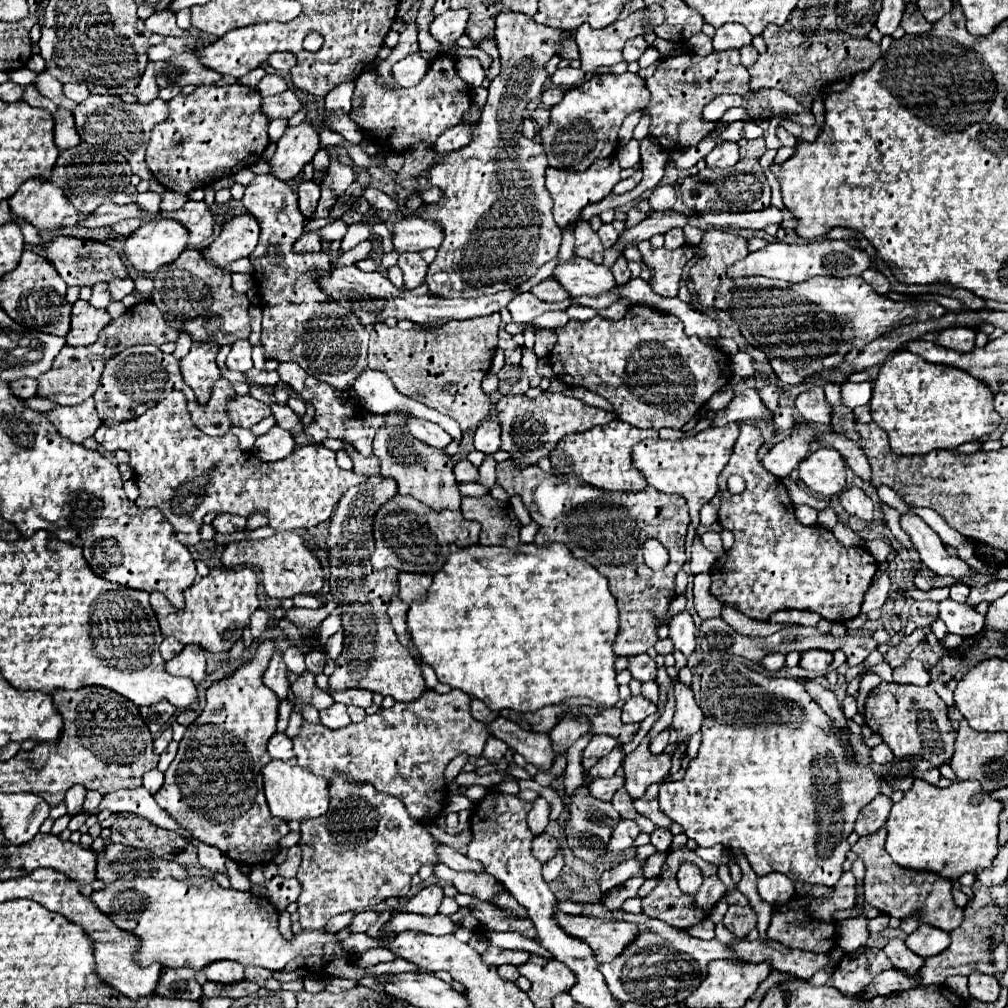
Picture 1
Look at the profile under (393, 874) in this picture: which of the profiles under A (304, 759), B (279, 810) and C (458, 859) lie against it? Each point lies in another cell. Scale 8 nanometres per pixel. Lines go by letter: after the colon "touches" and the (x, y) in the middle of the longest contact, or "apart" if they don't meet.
A: touches (383, 794)
B: touches (325, 811)
C: touches (438, 853)

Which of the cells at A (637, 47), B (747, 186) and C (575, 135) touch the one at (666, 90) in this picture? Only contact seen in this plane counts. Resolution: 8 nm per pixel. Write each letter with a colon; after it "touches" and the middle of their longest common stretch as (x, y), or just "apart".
A: apart
B: apart
C: touches (649, 94)

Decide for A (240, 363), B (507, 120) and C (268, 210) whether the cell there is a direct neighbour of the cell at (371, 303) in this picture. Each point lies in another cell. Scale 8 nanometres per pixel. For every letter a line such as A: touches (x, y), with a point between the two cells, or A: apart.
A: apart
B: touches (479, 295)
C: touches (320, 288)

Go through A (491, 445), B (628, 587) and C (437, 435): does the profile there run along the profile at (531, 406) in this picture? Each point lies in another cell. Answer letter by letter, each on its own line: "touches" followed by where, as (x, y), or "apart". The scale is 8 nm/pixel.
A: touches (500, 433)
B: touches (522, 464)
C: apart

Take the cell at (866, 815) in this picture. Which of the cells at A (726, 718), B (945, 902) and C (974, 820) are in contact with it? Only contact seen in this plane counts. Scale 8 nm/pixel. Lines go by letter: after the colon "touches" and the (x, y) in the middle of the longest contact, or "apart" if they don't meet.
A: touches (862, 808)
B: touches (874, 832)
C: touches (889, 813)

